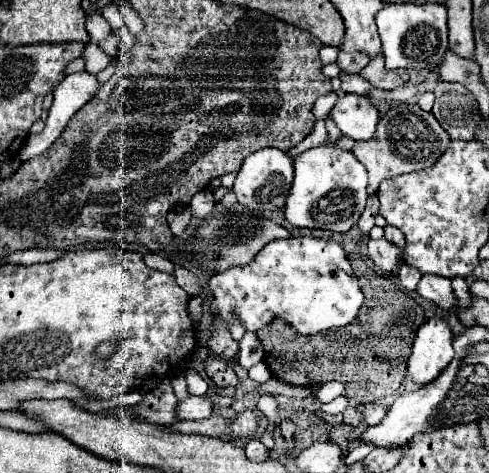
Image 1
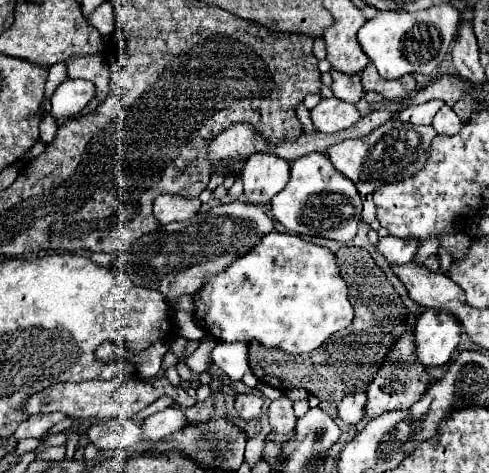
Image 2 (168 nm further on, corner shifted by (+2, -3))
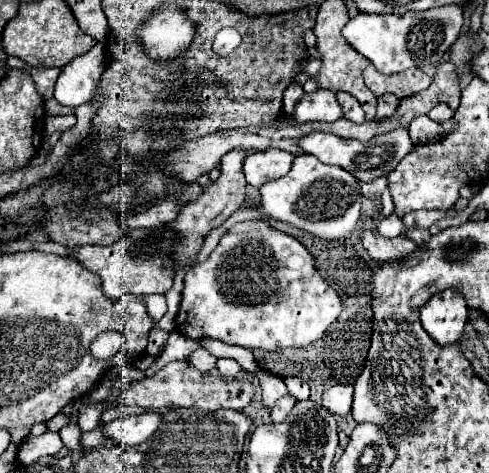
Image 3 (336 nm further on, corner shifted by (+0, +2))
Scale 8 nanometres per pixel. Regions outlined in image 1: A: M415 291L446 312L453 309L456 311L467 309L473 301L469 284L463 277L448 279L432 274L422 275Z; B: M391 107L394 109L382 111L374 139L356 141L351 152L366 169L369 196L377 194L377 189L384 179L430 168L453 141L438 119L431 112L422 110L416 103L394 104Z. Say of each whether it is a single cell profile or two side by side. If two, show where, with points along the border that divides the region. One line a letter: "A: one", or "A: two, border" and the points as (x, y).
A: two, border (451, 279), (451, 286), (456, 298), (454, 308)
B: one

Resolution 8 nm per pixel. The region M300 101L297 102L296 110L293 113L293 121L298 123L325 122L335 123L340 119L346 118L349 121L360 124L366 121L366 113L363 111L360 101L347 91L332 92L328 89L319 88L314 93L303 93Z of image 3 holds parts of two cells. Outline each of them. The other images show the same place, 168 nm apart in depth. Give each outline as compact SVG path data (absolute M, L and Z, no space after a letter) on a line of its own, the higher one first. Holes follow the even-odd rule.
M319 88L314 93L303 93L293 113L293 121L298 123L335 123L344 118L343 109L335 92Z
M336 91L335 94L343 109L344 118L357 124L367 120L360 101L356 100L354 95L347 91Z

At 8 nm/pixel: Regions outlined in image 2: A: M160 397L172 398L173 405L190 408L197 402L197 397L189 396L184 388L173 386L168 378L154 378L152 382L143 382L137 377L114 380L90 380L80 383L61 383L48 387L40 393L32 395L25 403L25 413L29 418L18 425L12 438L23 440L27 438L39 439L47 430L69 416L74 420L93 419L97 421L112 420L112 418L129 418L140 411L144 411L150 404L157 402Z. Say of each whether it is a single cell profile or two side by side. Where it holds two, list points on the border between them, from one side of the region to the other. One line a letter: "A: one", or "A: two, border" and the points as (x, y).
A: two, border (29, 415), (40, 412), (60, 411), (66, 417)

